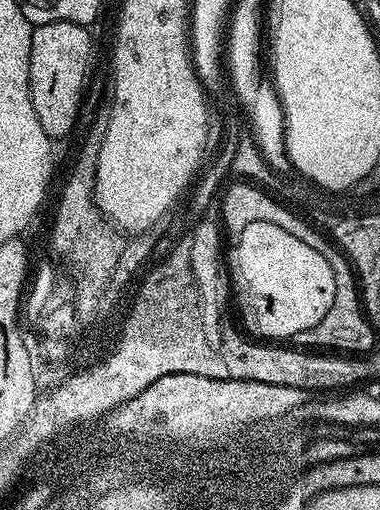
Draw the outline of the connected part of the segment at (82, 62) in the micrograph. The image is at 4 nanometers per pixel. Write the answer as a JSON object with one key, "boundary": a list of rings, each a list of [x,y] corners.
{"boundary":[[[49,22],[34,26],[30,32],[30,95],[36,120],[51,140],[66,138],[78,122],[86,69],[90,66],[90,33],[74,22]]]}

